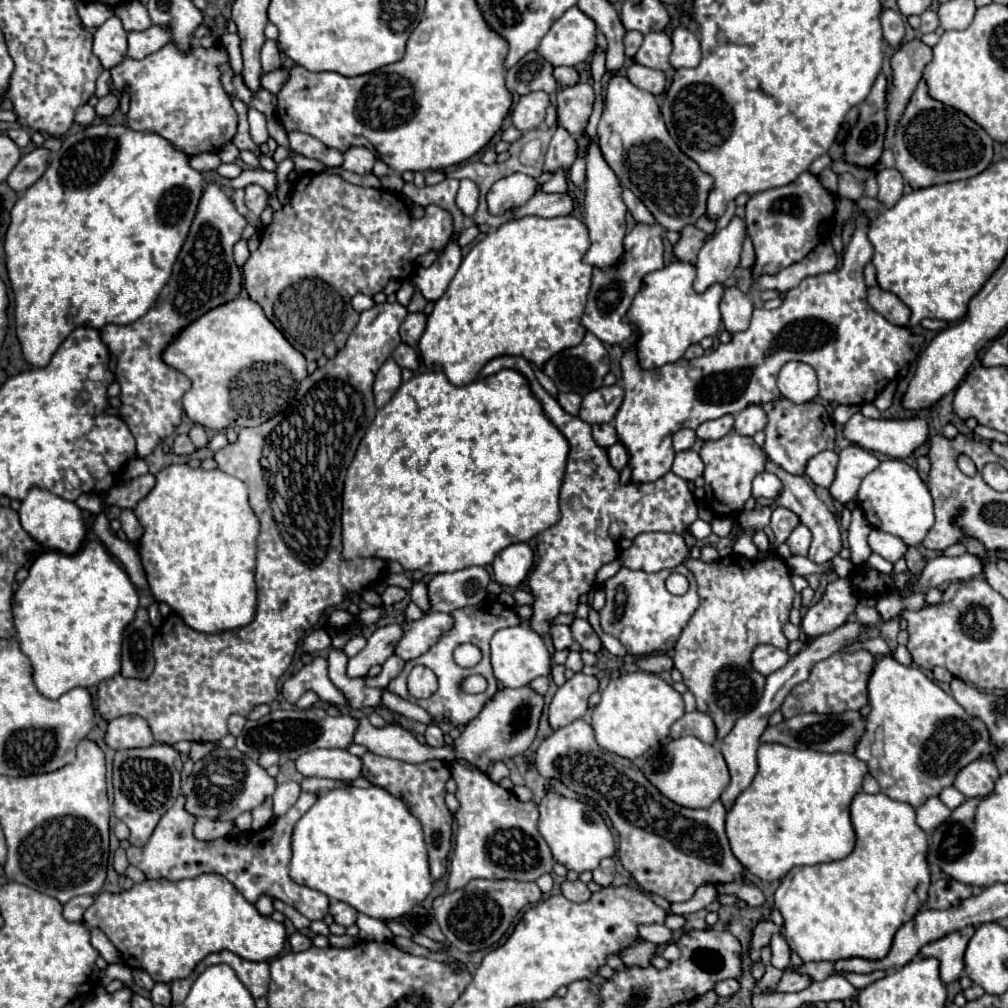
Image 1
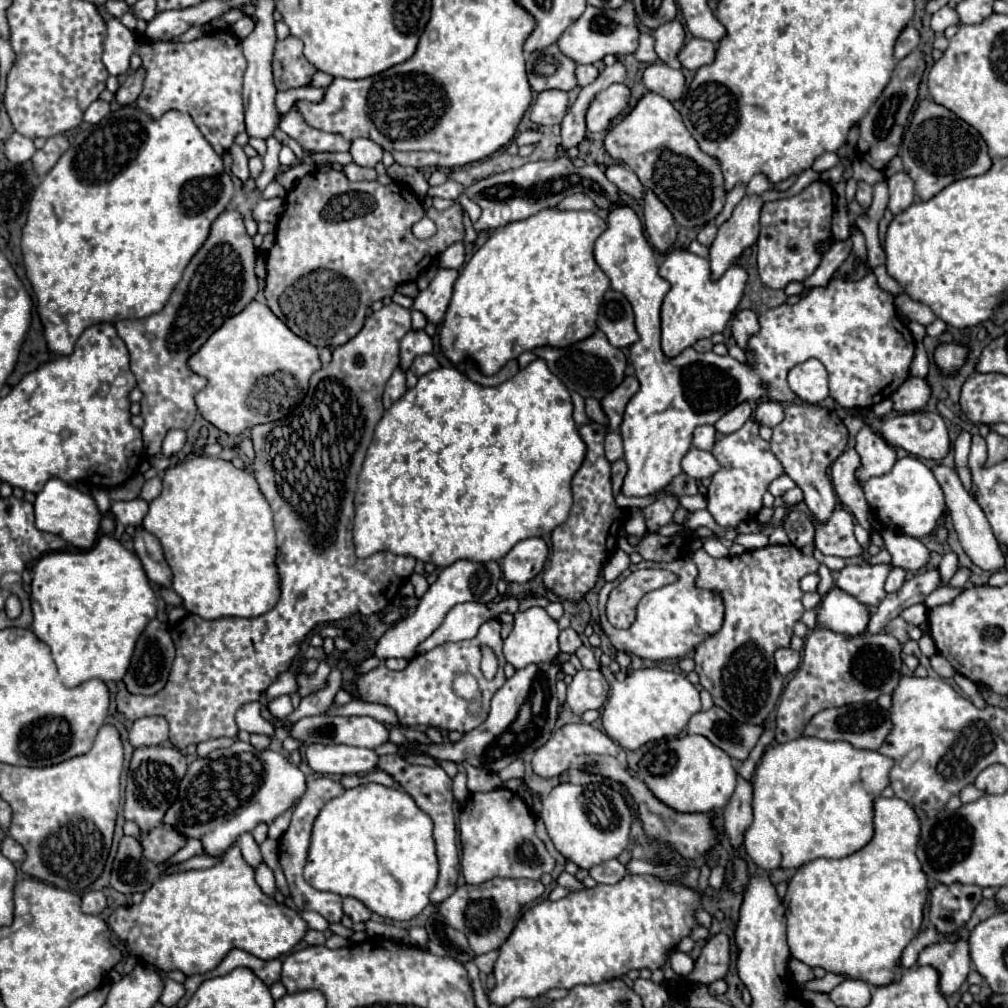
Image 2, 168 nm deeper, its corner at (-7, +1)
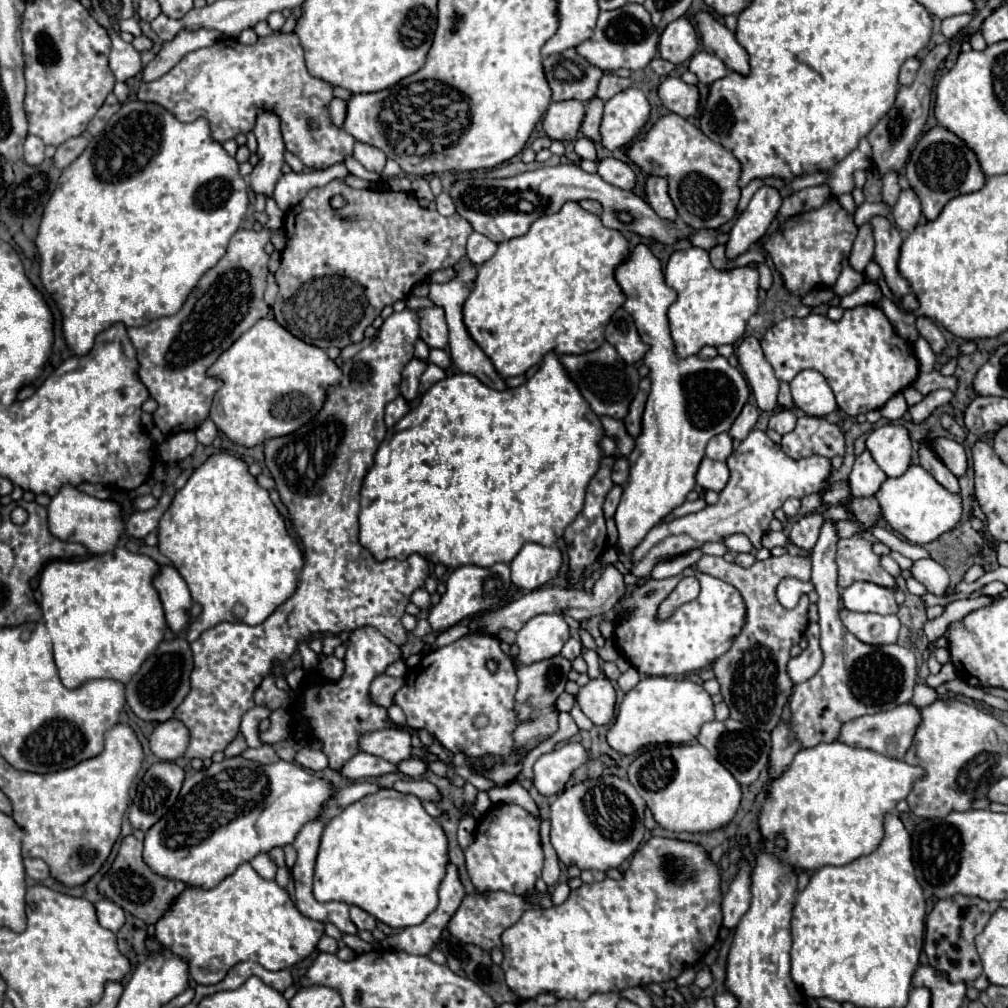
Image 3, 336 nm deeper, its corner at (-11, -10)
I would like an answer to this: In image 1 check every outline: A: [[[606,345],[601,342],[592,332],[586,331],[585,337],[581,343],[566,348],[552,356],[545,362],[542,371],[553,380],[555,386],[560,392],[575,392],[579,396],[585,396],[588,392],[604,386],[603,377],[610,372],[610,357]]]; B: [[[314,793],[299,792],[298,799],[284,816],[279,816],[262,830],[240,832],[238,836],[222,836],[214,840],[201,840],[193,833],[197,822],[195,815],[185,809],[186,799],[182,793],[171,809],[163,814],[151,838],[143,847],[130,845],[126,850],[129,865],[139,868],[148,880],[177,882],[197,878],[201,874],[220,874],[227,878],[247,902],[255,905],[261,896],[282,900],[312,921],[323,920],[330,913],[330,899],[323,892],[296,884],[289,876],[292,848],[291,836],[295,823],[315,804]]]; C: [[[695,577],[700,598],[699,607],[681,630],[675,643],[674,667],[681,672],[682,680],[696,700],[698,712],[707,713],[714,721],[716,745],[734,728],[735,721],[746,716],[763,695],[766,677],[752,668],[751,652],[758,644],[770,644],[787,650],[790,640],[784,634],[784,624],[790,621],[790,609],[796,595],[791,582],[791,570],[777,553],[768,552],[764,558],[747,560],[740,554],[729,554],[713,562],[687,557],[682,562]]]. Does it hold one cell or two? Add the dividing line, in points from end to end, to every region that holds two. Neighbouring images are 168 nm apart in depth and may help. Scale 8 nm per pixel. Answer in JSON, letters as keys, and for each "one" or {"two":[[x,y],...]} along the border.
{"A":"one","B":"one","C":"one"}

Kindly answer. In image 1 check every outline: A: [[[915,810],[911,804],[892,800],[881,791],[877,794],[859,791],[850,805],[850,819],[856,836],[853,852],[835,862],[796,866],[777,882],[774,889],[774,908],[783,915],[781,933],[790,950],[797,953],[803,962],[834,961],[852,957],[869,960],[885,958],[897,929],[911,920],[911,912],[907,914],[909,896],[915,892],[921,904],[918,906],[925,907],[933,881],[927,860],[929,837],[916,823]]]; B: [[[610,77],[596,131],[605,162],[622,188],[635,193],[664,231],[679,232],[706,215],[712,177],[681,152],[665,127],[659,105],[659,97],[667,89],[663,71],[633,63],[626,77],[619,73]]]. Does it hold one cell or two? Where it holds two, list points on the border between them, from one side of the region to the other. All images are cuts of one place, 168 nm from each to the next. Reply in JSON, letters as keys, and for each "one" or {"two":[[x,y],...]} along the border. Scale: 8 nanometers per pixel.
{"A":"one","B":{"two":[[625,77],[642,89],[658,98]]}}

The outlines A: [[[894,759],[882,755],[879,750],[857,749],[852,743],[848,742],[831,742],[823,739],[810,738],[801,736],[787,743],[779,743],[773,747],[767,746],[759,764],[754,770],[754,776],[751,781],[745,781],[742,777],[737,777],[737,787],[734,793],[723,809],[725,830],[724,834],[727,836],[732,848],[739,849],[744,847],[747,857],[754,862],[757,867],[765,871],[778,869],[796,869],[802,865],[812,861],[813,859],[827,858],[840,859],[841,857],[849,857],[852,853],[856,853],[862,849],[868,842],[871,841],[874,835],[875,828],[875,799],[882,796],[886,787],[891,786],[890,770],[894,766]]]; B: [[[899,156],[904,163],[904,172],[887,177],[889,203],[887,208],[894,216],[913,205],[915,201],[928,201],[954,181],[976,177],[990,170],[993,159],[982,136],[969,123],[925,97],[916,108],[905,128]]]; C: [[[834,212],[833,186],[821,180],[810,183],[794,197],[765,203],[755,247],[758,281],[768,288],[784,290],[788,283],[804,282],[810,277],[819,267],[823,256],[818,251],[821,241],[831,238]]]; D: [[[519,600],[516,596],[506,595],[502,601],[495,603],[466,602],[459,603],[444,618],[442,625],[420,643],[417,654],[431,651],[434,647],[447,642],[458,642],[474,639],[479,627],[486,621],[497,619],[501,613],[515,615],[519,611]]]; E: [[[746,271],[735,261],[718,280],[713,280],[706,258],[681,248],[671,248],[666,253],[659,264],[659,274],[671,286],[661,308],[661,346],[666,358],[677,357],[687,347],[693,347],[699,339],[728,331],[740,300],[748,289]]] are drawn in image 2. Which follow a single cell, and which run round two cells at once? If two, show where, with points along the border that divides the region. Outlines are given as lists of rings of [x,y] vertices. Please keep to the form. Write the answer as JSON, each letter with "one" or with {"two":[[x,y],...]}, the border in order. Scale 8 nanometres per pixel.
{"A":{"two":[[751,781],[752,820],[743,836],[743,845]]},"B":{"two":[[904,172],[913,181],[916,199]]},"C":"one","D":"one","E":"one"}

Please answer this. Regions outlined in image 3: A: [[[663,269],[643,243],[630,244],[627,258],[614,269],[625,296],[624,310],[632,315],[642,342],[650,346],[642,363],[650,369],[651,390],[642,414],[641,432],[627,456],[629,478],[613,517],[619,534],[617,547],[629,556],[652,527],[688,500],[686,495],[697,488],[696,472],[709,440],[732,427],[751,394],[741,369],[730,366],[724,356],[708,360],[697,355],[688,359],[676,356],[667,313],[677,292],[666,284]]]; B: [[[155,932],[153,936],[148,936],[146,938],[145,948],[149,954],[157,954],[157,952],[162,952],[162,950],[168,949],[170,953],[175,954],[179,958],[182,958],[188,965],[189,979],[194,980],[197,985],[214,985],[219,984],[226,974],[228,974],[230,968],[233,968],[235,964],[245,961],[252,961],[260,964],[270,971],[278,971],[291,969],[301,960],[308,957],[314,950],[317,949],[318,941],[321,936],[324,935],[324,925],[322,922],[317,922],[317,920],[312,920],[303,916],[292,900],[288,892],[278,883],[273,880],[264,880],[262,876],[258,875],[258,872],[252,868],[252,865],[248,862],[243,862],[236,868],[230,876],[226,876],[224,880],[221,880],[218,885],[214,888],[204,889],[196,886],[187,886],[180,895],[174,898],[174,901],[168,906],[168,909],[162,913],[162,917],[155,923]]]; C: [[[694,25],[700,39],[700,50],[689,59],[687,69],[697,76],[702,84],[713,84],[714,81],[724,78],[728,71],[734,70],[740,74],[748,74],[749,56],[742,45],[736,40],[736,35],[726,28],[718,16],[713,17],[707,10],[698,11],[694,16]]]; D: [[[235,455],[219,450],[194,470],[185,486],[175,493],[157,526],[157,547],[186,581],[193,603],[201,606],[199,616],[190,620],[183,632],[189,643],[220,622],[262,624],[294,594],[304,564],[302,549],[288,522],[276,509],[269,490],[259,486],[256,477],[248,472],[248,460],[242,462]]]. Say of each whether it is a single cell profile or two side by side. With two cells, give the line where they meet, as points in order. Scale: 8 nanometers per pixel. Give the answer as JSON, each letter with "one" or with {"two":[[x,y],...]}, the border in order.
{"A":"one","B":"one","C":{"two":[[700,48],[702,47],[715,55],[728,70]]},"D":"one"}

